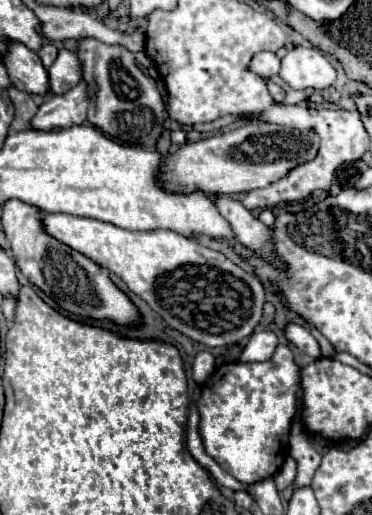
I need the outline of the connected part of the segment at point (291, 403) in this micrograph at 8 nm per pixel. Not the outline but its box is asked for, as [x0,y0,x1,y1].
[197,344,301,484]

